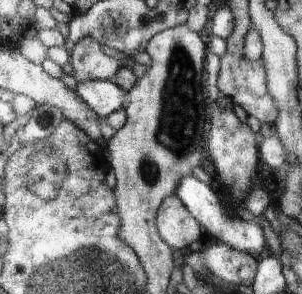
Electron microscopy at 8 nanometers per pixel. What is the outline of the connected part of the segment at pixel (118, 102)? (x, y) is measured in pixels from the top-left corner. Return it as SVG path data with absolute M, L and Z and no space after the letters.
M111 80L79 82L76 92L101 119L121 109L125 101L125 92Z

